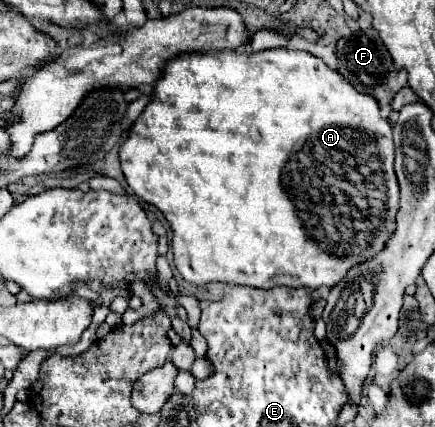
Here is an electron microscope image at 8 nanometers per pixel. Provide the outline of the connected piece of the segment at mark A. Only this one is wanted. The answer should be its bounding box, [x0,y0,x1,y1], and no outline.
[119,48,399,290]

